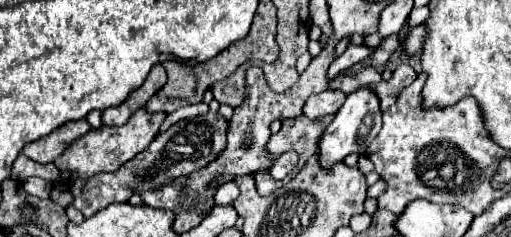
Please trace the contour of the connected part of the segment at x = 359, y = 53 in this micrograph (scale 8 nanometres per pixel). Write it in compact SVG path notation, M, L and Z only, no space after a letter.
M349 44L349 46L347 46L347 50L343 52L343 56L339 56L339 58L329 66L329 70L333 70L333 74L327 74L327 76L329 76L329 78L335 78L341 70L351 68L353 64L361 62L361 60L363 60L363 58L367 58L367 56L369 56L369 48L367 48L365 44L361 44L361 46Z

